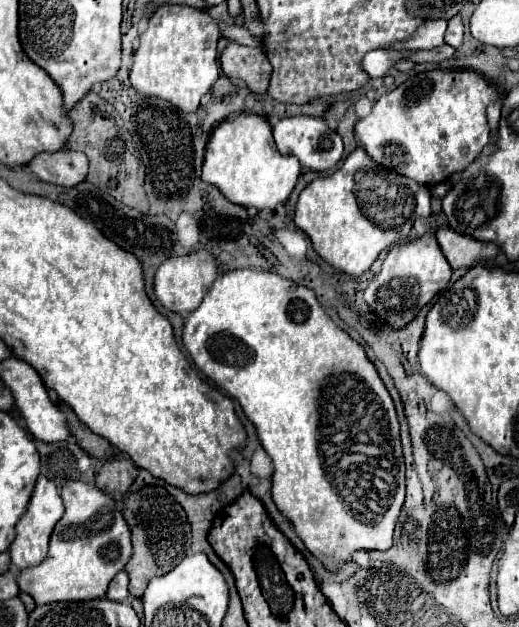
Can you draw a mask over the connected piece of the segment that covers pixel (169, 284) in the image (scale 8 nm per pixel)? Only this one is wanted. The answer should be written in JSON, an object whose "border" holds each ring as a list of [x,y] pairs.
{"border":[[[195,251],[183,257],[173,257],[165,263],[155,273],[155,295],[161,301],[161,305],[173,313],[191,313],[199,307],[207,291],[211,289],[213,281],[219,275],[219,267],[215,261],[215,255],[211,251]]]}

